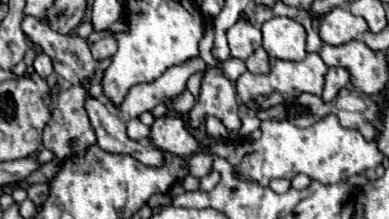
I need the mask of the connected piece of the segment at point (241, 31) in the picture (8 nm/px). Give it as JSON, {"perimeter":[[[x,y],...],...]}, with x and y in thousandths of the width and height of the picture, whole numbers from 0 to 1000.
{"perimeter":[[[609,96],[589,142],[584,142],[584,178],[589,178],[589,224],[594,224],[594,260],[604,269],[635,269],[661,215],[671,215],[671,142],[645,114],[640,96]]]}

